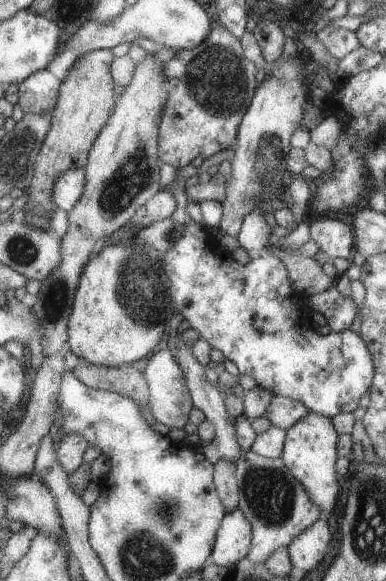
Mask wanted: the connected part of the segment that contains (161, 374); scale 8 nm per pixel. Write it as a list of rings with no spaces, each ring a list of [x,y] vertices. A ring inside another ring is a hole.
[[[168,347],[162,348],[148,358],[146,366],[144,366],[143,376],[148,386],[148,408],[150,408],[155,422],[170,430],[172,428],[183,428],[188,421],[188,415],[193,404],[186,382],[184,382],[184,376],[182,376],[182,370],[172,358]]]

